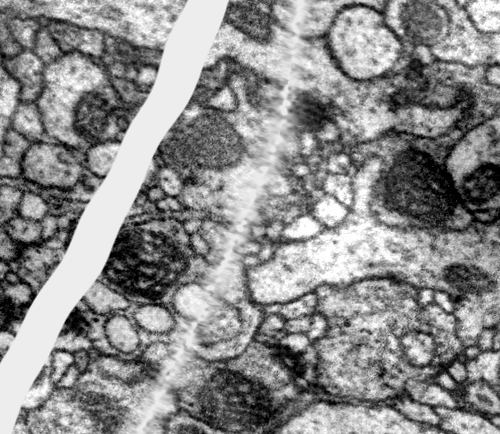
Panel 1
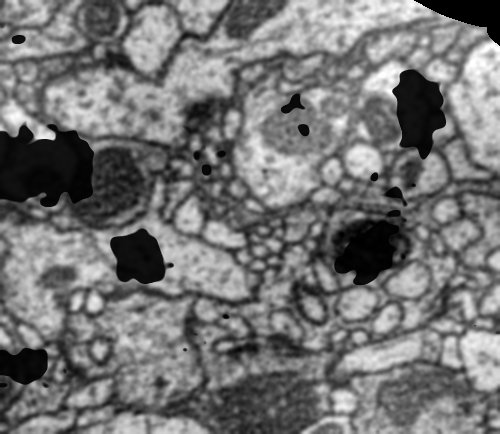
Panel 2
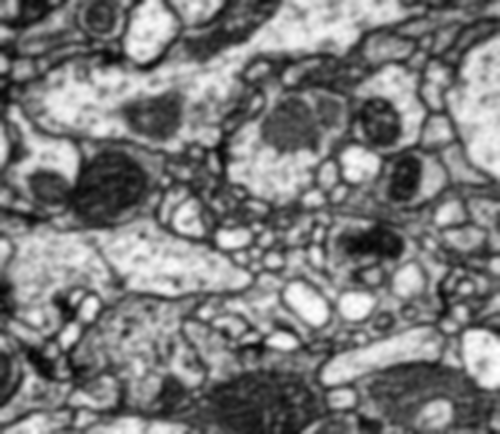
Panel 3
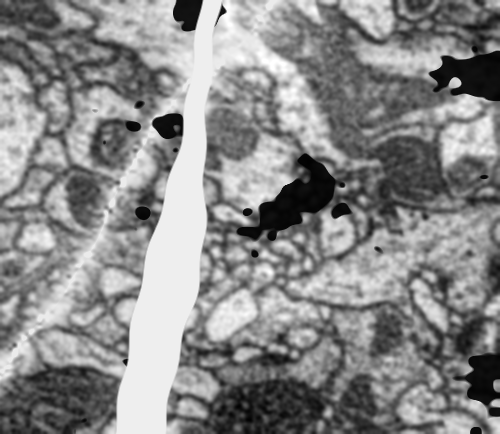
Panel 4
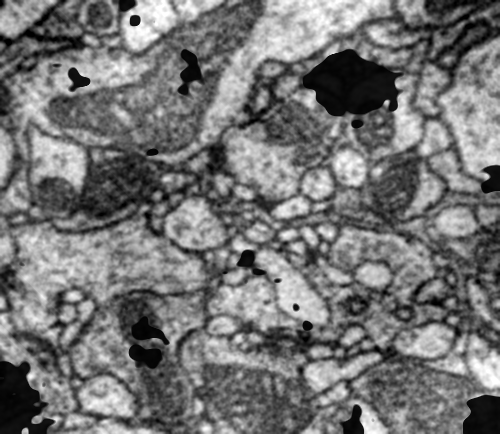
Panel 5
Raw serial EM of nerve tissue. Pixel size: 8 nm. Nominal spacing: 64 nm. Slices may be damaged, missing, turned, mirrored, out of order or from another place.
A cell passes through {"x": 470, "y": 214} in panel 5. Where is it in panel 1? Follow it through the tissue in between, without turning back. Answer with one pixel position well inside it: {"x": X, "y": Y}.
{"x": 32, "y": 206}

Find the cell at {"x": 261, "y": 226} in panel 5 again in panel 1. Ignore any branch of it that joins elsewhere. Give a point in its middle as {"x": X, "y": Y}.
{"x": 305, "y": 227}

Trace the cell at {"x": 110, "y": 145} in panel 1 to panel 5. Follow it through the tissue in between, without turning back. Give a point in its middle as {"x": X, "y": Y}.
{"x": 350, "y": 170}

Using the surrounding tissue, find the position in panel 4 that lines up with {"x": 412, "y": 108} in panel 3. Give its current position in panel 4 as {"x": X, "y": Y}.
{"x": 77, "y": 128}

